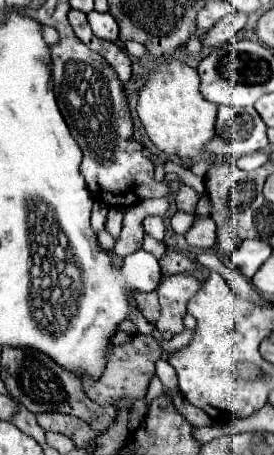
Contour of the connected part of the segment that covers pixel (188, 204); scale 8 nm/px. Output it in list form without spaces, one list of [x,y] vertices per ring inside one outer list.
[[[181,183],[177,196],[175,196],[175,202],[177,202],[177,210],[185,212],[185,214],[195,214],[195,204],[199,200],[199,194],[187,186],[187,184]]]

